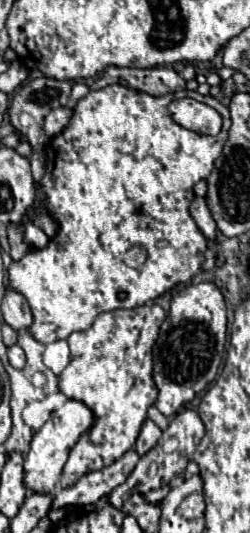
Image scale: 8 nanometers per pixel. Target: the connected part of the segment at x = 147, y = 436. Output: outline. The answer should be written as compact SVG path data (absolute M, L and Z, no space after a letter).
M146 419L144 425L142 425L142 429L140 429L140 435L138 435L138 439L136 439L134 449L136 449L140 455L144 455L146 451L150 451L150 447L154 447L154 443L158 443L160 435L162 435L160 427L158 427L152 419Z

